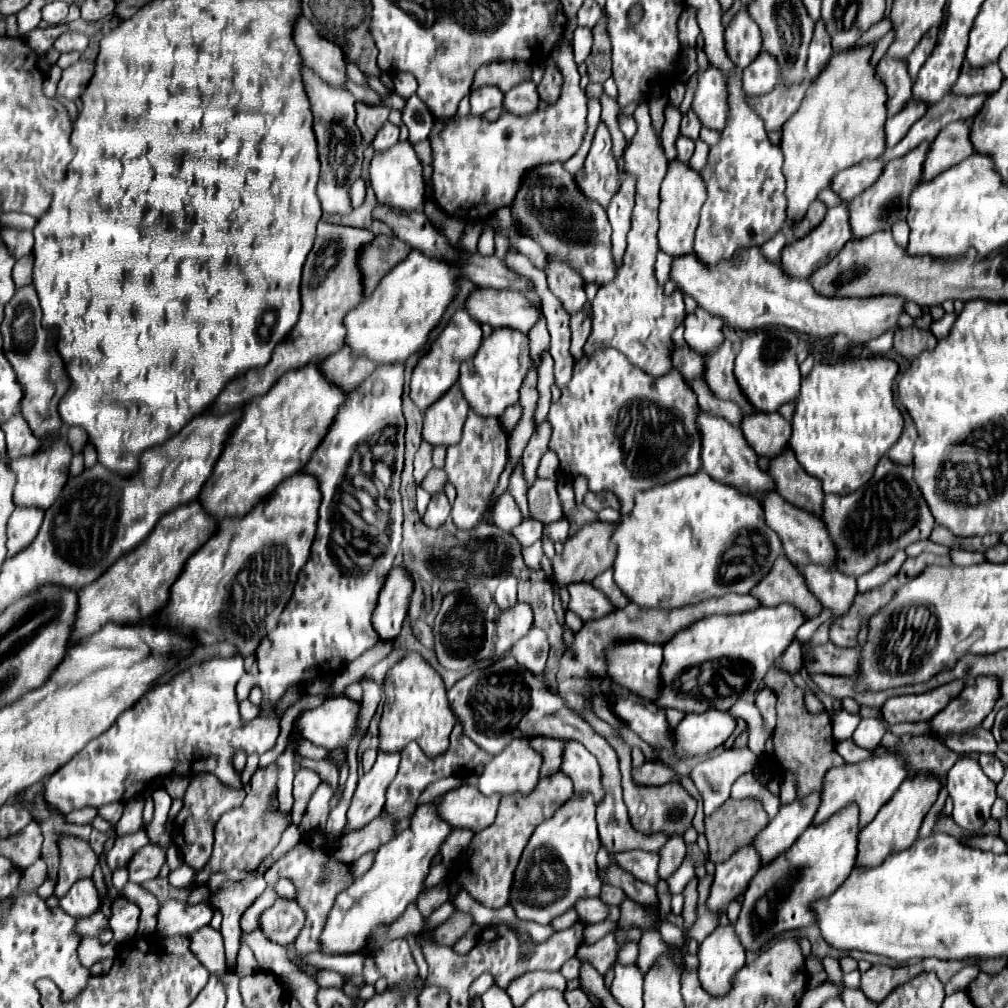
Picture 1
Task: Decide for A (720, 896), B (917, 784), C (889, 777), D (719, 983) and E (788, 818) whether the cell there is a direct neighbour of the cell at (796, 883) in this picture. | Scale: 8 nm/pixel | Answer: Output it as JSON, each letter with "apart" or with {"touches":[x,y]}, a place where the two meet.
{"A":{"touches":[753,877]},"B":{"touches":[857,846]},"C":{"touches":[841,809]},"D":{"touches":[739,938]},"E":{"touches":[787,848]}}

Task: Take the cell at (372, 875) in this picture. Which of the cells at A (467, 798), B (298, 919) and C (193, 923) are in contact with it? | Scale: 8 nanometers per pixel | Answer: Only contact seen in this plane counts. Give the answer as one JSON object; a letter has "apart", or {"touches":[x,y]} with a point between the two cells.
{"A":{"touches":[440,817]},"B":"apart","C":"apart"}

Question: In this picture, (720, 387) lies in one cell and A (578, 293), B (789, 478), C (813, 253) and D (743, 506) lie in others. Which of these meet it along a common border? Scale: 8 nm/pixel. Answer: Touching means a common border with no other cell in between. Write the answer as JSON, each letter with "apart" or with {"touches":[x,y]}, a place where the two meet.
{"A":"apart","B":"apart","C":"apart","D":"apart"}

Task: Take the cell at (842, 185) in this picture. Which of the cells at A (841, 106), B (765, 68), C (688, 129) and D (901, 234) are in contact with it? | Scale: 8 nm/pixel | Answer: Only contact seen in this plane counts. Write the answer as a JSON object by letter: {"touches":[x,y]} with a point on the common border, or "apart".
{"A":{"touches":[850,167]},"B":"apart","C":"apart","D":"apart"}

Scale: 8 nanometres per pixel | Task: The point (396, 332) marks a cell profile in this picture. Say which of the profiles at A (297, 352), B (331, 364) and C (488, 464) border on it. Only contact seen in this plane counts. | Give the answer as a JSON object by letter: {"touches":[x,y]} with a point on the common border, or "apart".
{"A":{"touches":[345,316]},"B":{"touches":[361,354]},"C":"apart"}

